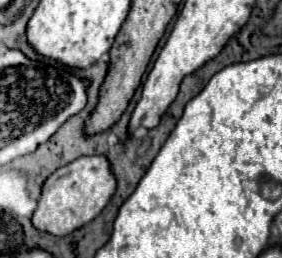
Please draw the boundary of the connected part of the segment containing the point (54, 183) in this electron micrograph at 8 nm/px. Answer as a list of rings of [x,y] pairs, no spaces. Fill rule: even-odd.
[[[101,155],[93,157],[79,157],[71,161],[69,165],[57,169],[41,187],[41,197],[37,203],[37,209],[31,217],[31,223],[45,233],[65,237],[73,233],[75,229],[83,227],[91,219],[95,219],[111,195],[115,193],[115,177],[109,169],[109,163]]]

